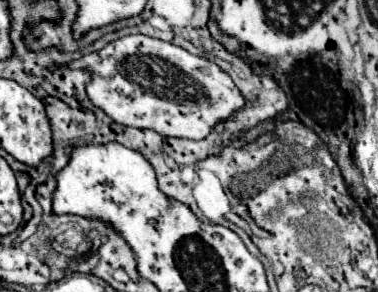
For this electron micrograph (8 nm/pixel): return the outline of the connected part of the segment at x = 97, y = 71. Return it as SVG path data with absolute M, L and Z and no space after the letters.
M131 34L119 40L109 42L99 52L81 56L79 60L67 62L71 70L87 70L91 74L91 82L87 84L89 100L101 108L109 118L123 126L135 128L151 128L163 136L177 136L177 138L205 138L217 122L229 120L237 110L245 106L245 98L235 88L233 80L215 64L201 56L193 56L187 50L149 38L145 34Z

